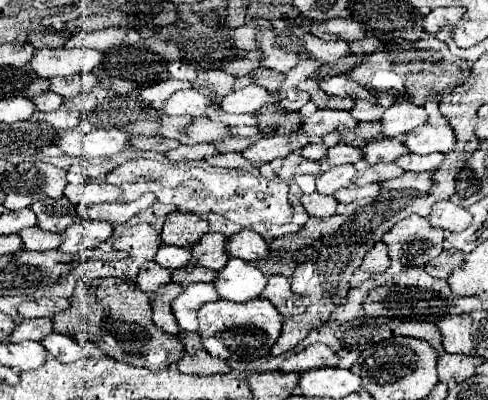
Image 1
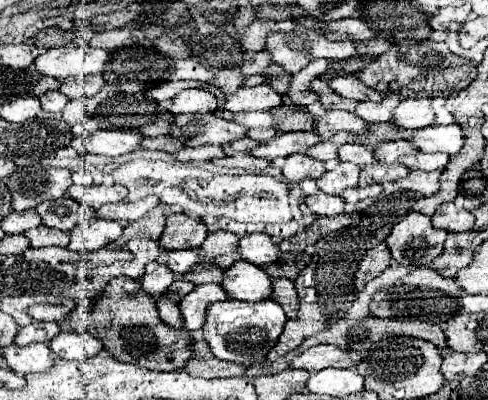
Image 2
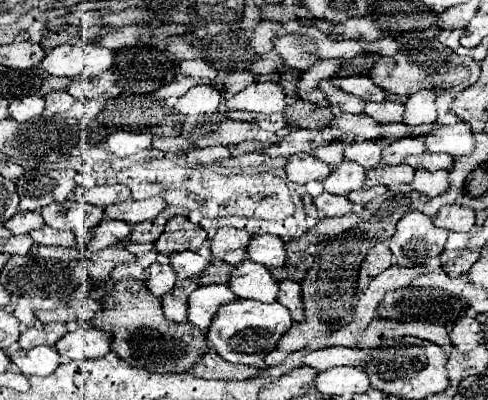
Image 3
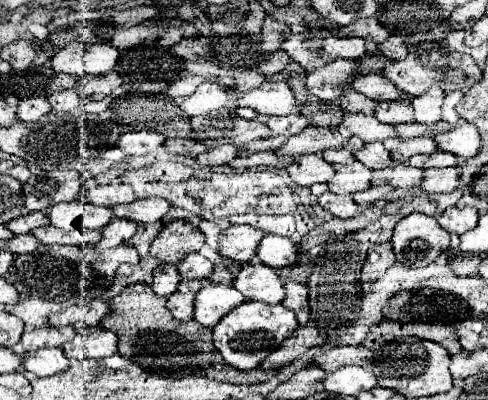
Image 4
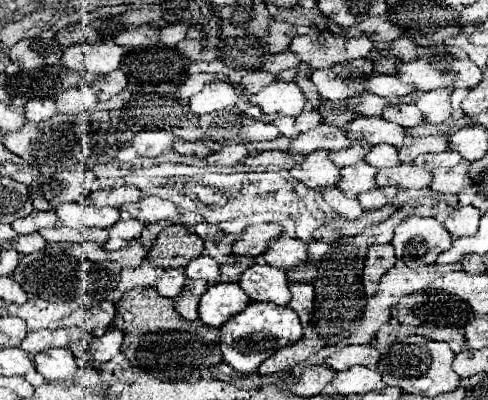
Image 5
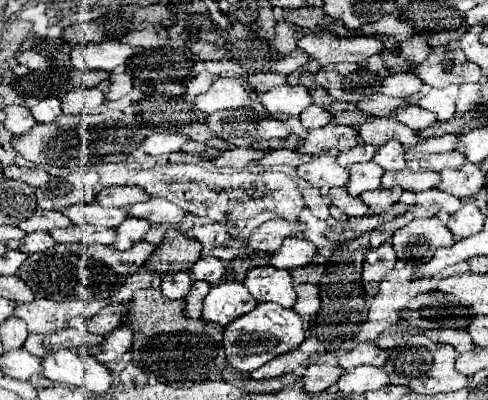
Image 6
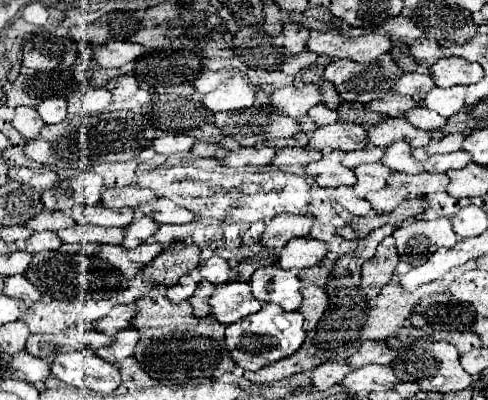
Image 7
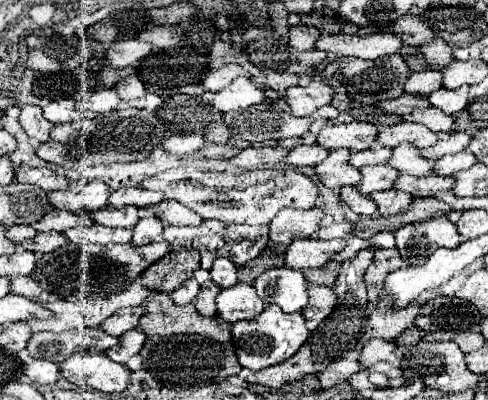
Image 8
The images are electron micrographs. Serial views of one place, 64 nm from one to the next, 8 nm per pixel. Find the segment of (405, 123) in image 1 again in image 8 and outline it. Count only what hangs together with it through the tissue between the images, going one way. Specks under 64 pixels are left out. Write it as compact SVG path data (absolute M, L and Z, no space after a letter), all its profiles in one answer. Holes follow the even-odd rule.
M460 86L456 90L440 88L428 96L428 102L446 114L456 114L468 106L468 86Z

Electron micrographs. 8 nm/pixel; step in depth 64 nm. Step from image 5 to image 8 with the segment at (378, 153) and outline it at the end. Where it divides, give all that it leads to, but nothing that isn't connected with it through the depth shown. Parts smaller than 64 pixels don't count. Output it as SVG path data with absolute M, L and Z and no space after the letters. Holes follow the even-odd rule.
M400 144L392 150L388 164L400 172L412 174L412 176L428 176L432 174L432 162L420 156L420 150L412 144Z

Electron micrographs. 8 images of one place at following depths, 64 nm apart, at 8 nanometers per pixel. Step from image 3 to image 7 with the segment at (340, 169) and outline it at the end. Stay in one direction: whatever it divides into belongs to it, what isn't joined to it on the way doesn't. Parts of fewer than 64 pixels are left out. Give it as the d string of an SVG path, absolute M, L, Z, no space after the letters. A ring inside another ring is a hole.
M362 164L354 168L354 174L356 174L356 184L352 188L358 198L364 198L366 192L382 190L392 170L384 168L384 164Z

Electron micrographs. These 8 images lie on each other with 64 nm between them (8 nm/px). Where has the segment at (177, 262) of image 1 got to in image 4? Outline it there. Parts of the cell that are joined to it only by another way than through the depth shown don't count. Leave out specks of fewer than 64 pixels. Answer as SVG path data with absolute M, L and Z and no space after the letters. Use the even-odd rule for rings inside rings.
M198 252L196 254L188 254L184 256L178 264L176 264L178 272L182 278L208 278L212 274L212 262L204 256L200 256Z

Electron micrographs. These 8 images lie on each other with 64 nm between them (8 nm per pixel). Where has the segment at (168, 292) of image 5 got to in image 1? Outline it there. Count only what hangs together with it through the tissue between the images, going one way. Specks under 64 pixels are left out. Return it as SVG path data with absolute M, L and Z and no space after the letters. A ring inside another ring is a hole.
M144 262L144 264L140 266L138 276L136 276L134 282L136 282L136 286L138 286L142 292L150 294L150 292L154 292L156 288L166 286L166 284L170 282L170 272L164 270L164 268L160 268L156 262Z

